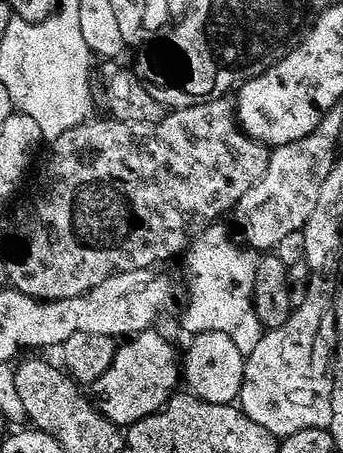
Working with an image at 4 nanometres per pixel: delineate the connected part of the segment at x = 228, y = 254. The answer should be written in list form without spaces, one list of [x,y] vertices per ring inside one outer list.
[[[222,222],[211,224],[193,239],[184,252],[190,281],[186,284],[186,309],[182,312],[182,324],[190,334],[204,331],[228,334],[238,350],[248,353],[256,347],[256,342],[260,342],[264,331],[254,309],[254,283],[259,257],[237,239],[230,240]]]

